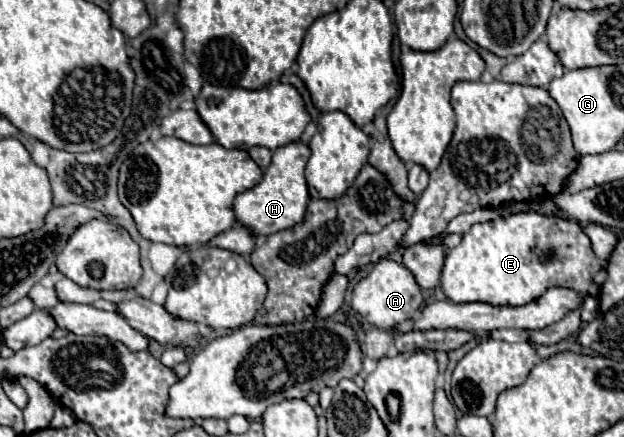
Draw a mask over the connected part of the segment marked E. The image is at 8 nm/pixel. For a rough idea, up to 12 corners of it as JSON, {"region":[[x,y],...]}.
{"region":[[516,212],[446,254],[452,302],[598,296],[576,220]]}

